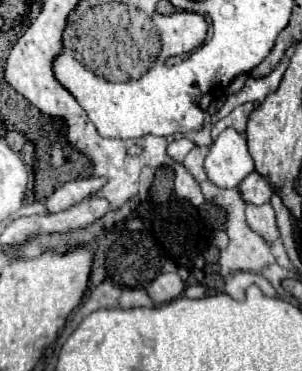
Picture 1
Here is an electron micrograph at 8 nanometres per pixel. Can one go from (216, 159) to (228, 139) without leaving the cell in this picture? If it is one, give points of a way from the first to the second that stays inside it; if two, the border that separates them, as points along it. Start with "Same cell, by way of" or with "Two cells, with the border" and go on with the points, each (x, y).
Same cell, by way of (219, 149)

